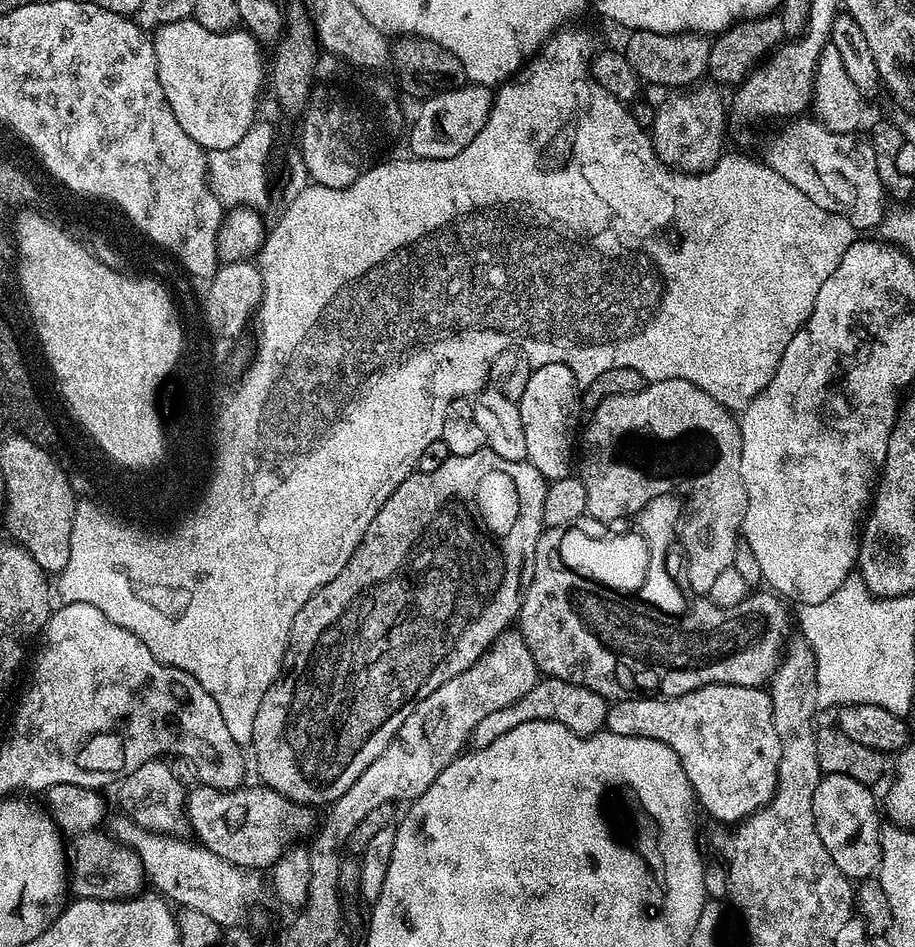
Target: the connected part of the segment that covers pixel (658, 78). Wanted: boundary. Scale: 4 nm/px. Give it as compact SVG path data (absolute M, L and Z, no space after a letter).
M633 29L624 53L641 81L669 88L682 88L697 83L706 73L711 41L699 33L664 33Z

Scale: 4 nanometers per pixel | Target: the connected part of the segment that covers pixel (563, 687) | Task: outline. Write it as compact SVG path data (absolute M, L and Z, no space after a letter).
M553 676L541 678L530 690L530 694L522 694L518 702L502 706L502 710L494 710L494 714L486 714L486 718L482 718L478 726L474 726L470 744L472 748L485 748L490 746L490 742L502 738L502 734L510 734L514 726L539 720L558 722L579 736L594 736L607 725L609 707L606 697L586 686L578 686L574 682L566 682Z

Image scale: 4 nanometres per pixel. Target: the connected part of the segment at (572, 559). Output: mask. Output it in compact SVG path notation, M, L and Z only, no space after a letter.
M572 526L559 533L558 554L562 562L566 562L566 566L574 566L576 572L598 578L606 586L614 586L614 590L626 590L633 594L639 593L648 569L648 547L634 530L628 530L621 536L609 534L592 538Z

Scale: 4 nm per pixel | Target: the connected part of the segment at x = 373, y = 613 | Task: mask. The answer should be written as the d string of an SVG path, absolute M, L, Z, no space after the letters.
M483 450L469 454L466 457L449 455L442 466L433 472L417 471L408 476L390 494L390 498L374 514L374 522L366 530L364 537L358 542L354 554L346 562L342 574L326 586L322 586L306 602L306 606L295 609L291 617L292 629L288 639L288 649L284 655L284 667L275 682L266 690L262 698L262 706L258 706L258 714L254 718L254 734L250 752L256 755L256 772L261 776L263 787L272 788L279 796L290 794L290 800L294 804L305 806L324 806L324 798L332 799L332 794L324 792L326 786L338 776L346 760L352 756L352 752L360 746L360 742L366 738L366 734L376 728L408 694L414 692L414 688L422 682L422 678L428 674L428 670L434 666L434 662L446 652L454 636L493 636L509 627L508 624L517 619L522 599L522 585L526 580L524 567L529 567L530 561L536 554L536 543L546 525L542 514L542 502L546 502L546 490L548 484L532 464L522 460L507 460L501 456L495 456L493 452Z

